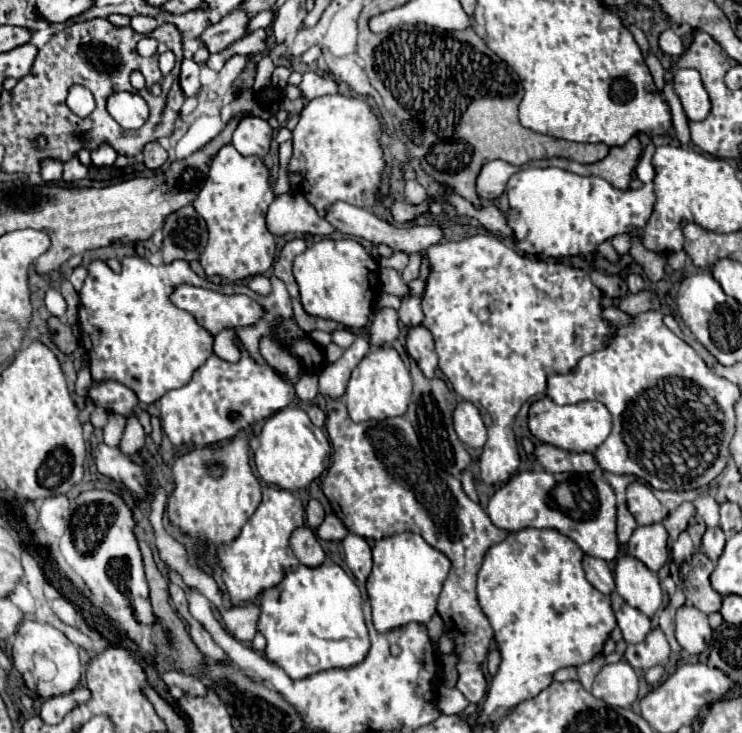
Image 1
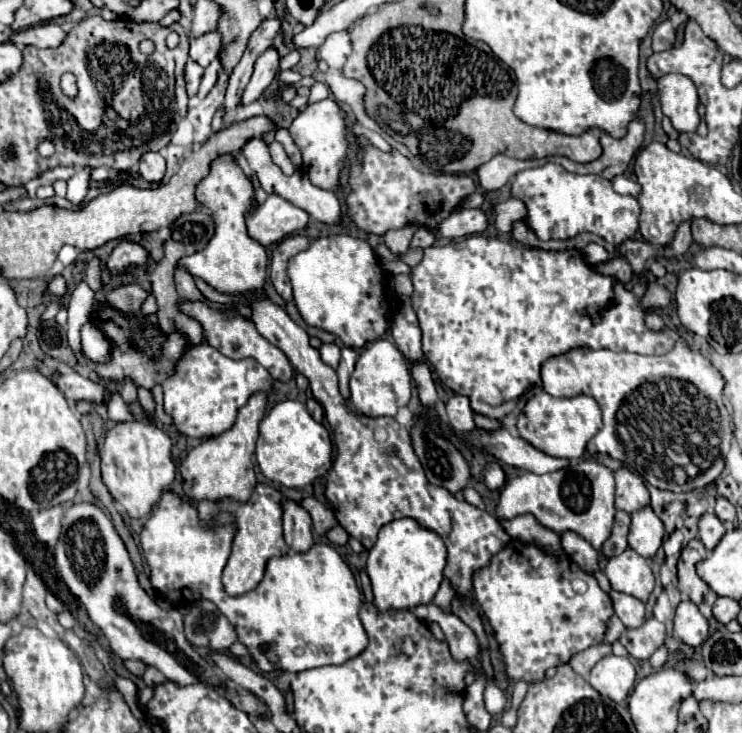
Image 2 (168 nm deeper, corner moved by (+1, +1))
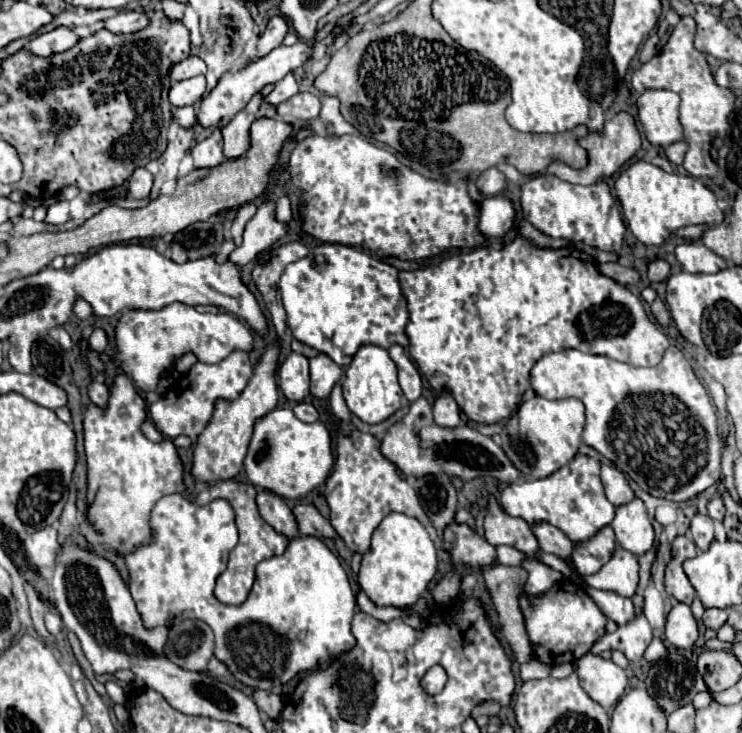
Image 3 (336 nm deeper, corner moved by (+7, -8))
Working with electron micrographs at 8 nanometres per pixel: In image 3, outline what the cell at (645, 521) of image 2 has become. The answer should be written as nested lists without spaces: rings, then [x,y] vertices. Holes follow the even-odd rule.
[[[635,498],[631,504],[623,504],[615,510],[615,520],[611,522],[617,544],[635,556],[641,556],[653,548],[655,530],[647,518],[645,504]]]

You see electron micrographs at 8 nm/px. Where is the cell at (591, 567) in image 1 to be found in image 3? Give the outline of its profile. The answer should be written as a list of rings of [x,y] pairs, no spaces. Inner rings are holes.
[[[535,524],[531,528],[533,528],[533,534],[537,536],[539,546],[541,546],[543,552],[555,554],[555,556],[559,556],[563,560],[571,558],[575,544],[559,528],[555,528],[551,524]]]

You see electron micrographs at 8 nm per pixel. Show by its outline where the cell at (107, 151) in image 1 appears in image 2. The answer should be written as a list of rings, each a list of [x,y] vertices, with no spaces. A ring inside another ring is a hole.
[[[83,167],[67,181],[67,195],[65,197],[71,201],[73,207],[79,207],[83,203],[87,189],[89,189],[89,175],[91,175],[91,169]]]

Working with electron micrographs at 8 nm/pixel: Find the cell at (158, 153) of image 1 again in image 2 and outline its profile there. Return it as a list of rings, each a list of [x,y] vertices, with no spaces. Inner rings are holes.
[[[145,153],[139,161],[139,173],[143,179],[151,181],[151,183],[159,183],[165,175],[165,159],[161,157],[161,153]]]

